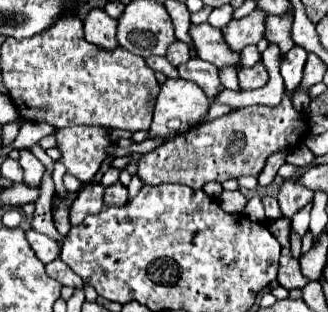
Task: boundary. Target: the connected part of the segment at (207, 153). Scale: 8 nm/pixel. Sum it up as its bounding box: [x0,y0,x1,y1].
[137,91,309,189]

